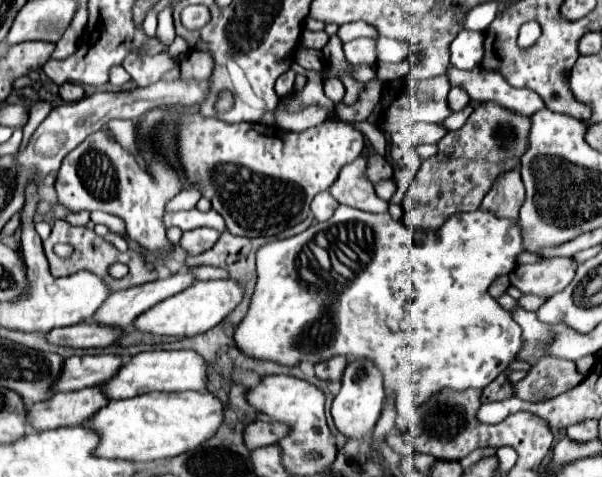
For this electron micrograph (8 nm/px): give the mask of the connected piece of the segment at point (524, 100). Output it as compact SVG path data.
M449 66L447 72L449 72L451 86L455 84L455 86L463 88L469 94L469 98L475 98L479 102L493 100L493 102L503 104L505 108L515 110L525 116L535 114L545 108L543 98L539 98L533 90L513 88L511 84L507 84L507 80L503 80L501 72L485 70L481 66L473 68L469 72Z

